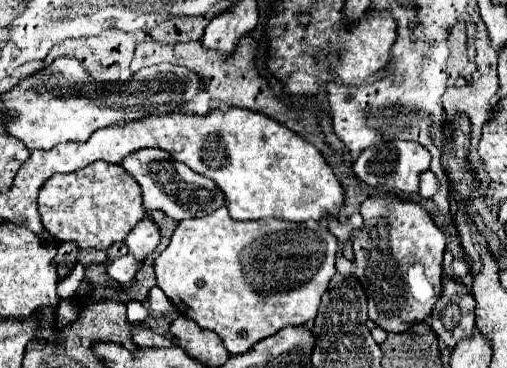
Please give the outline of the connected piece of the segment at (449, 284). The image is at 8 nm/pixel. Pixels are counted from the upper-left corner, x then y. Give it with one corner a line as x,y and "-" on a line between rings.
444,276
442,294
430,314
430,328
450,348
454,348
460,338
472,336
474,298
458,278

